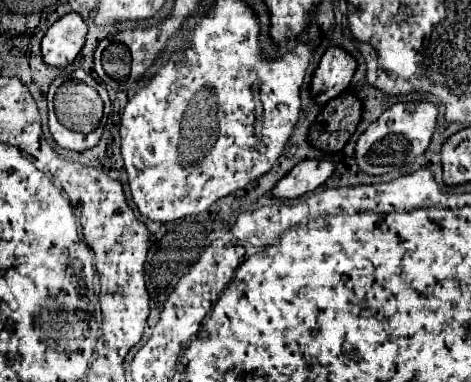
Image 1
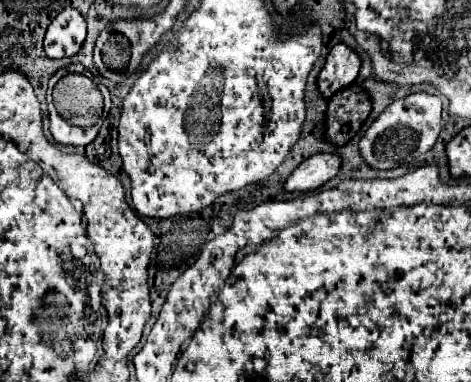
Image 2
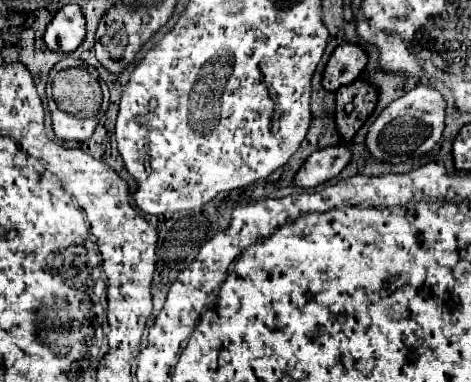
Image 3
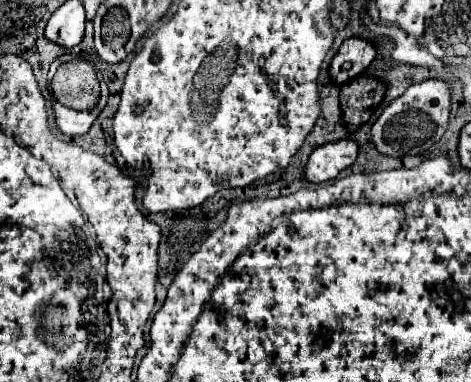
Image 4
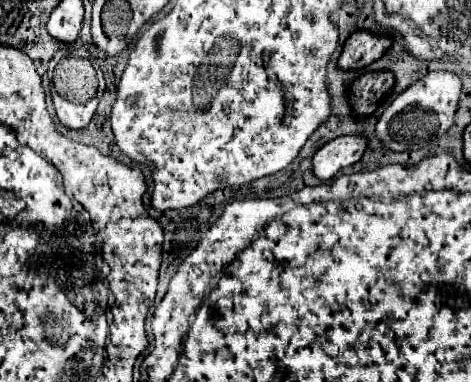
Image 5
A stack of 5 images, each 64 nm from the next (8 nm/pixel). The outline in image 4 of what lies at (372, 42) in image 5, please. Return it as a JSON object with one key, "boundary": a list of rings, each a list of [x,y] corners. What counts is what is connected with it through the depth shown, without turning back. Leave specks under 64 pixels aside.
{"boundary":[[[348,38],[342,42],[340,50],[330,62],[330,80],[334,86],[342,86],[344,82],[360,76],[368,64],[374,60],[376,50],[370,42],[362,38]]]}

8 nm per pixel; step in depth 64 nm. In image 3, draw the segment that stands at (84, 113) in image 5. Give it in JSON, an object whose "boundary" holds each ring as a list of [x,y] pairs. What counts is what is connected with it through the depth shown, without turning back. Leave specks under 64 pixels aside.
{"boundary":[[[50,104],[50,114],[52,114],[52,128],[58,140],[72,140],[72,142],[86,142],[92,138],[98,120],[80,120],[74,116],[68,116],[66,112],[58,110],[54,104]]]}

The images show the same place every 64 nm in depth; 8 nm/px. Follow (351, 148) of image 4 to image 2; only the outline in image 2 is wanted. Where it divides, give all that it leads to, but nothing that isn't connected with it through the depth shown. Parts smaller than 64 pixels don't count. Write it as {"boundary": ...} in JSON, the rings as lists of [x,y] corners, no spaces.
{"boundary":[[[316,154],[304,160],[284,182],[284,192],[310,192],[334,178],[340,170],[336,154]]]}

